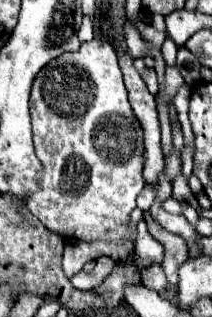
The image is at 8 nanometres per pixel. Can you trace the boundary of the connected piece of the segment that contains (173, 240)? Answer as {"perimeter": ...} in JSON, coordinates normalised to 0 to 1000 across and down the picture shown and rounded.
{"perimeter":[[[712,659],[679,669],[679,694],[693,703],[703,735],[712,735],[722,748],[750,748],[750,760],[759,760],[769,779],[778,779],[778,817],[769,817],[759,842],[769,842],[769,855],[778,855],[778,868],[788,868],[797,899],[825,905],[825,899],[835,899],[835,842],[882,817],[882,773],[873,773],[863,748],[750,722],[712,678]]]}

